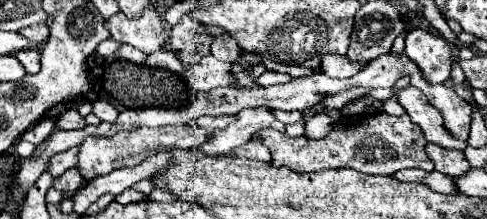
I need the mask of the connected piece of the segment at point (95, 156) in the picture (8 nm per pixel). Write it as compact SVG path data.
M163 126L163 128L137 128L133 132L117 132L115 136L87 136L79 144L79 154L77 154L77 170L83 176L83 182L89 184L89 180L97 176L105 176L117 168L129 168L137 166L141 160L147 156L161 152L161 150L171 150L171 148L193 148L199 147L201 143L207 141L208 135L205 129L194 126Z

